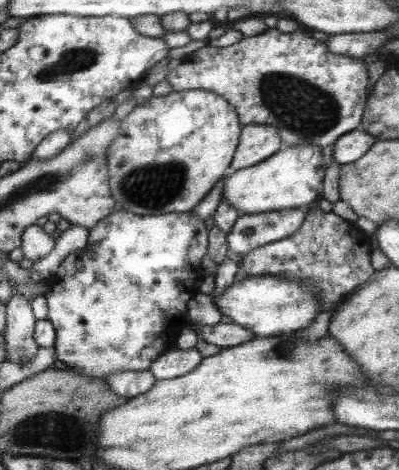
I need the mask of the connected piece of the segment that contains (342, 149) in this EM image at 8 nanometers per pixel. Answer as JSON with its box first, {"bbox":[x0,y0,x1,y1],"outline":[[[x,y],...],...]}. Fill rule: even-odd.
{"bbox":[332,130,374,165],"outline":[[[349,130],[333,144],[332,156],[339,165],[356,162],[374,144],[374,136],[368,132]]]}

